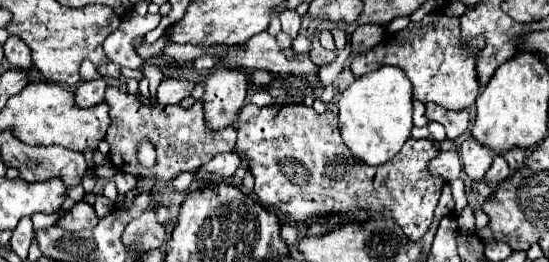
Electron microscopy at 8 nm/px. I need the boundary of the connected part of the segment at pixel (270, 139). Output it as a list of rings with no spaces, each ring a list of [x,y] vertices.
[[[245,104],[235,124],[237,142],[233,152],[239,158],[247,160],[249,172],[255,178],[253,192],[257,200],[265,208],[287,216],[289,222],[297,226],[305,222],[313,222],[313,218],[329,218],[333,214],[343,216],[343,220],[349,224],[365,224],[375,216],[385,216],[385,218],[393,218],[409,240],[419,240],[427,232],[433,220],[433,210],[441,196],[441,188],[445,186],[445,180],[437,178],[435,174],[429,174],[427,168],[427,164],[441,150],[429,138],[423,140],[409,138],[401,148],[401,152],[393,160],[385,162],[385,166],[369,166],[365,162],[359,162],[351,154],[351,150],[343,144],[337,124],[339,124],[337,114],[329,110],[317,114],[313,108],[301,104],[285,104],[285,106],[273,104],[265,108],[259,108],[255,104]]]

